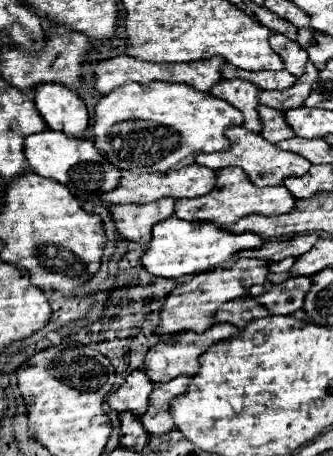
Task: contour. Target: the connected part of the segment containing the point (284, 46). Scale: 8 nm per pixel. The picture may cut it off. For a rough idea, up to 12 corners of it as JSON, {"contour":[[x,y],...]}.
{"contour":[[279,32],[269,44],[283,58],[285,70],[295,78],[303,74],[307,52]]}

